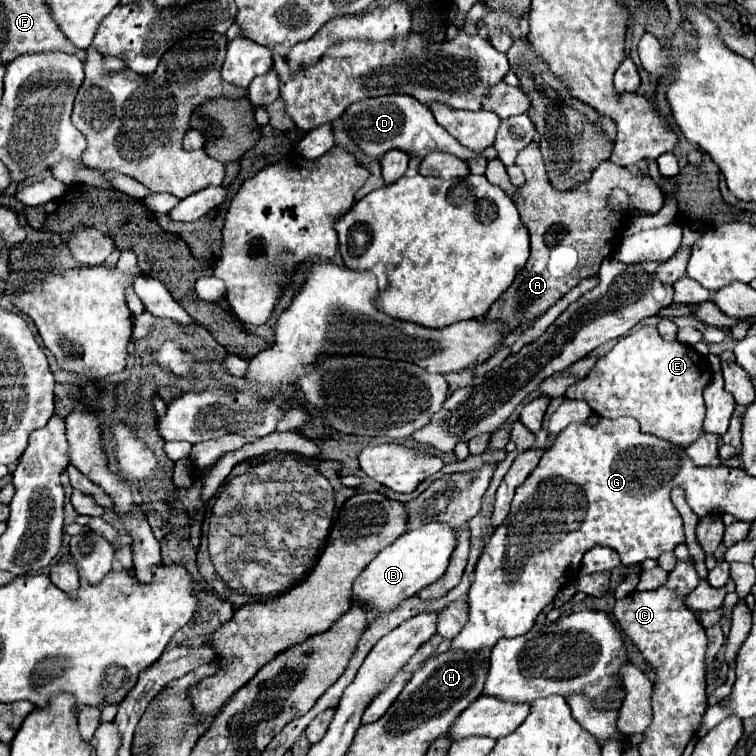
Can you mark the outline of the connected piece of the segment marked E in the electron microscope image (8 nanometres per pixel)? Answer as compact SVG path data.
M638 327L618 339L614 349L598 359L586 379L566 391L566 399L582 399L598 417L634 417L642 433L660 437L680 447L688 447L702 431L704 399L702 391L712 381L708 359L680 341L664 341L656 327Z

